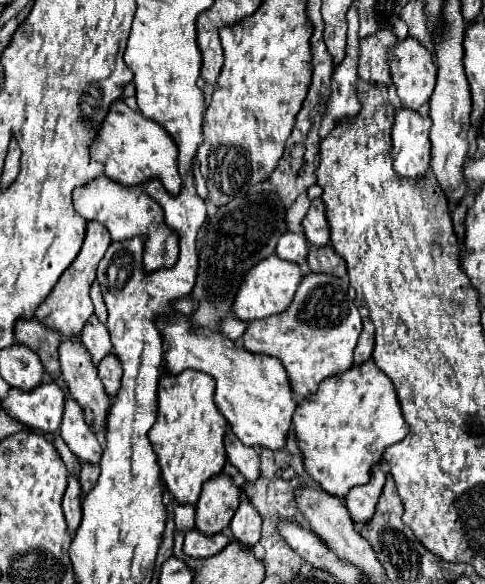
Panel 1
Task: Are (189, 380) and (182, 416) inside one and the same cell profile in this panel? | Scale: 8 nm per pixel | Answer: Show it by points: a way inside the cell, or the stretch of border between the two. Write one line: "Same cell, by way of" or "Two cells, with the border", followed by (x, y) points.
Same cell, by way of (187, 400)

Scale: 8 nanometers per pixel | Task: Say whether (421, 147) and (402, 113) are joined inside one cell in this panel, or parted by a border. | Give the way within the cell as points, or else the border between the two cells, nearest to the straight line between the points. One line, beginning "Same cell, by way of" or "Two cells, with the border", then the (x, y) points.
Same cell, by way of (409, 140)

